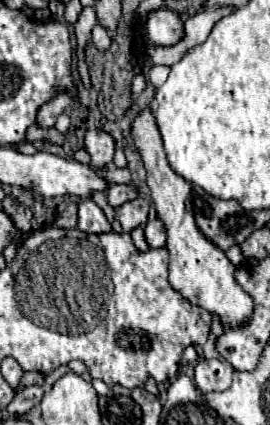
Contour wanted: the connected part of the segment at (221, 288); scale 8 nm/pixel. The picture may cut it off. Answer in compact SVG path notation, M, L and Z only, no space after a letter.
M142 111L138 119L132 123L132 135L134 141L142 153L144 167L148 171L148 187L152 195L152 203L158 211L158 217L166 225L168 233L168 245L170 251L170 283L176 291L180 291L190 303L204 307L210 313L220 315L220 321L224 327L242 325L252 315L252 297L234 281L234 265L228 261L224 251L220 251L214 243L210 243L206 237L202 237L200 229L194 223L194 217L186 211L184 201L190 195L192 183L188 183L184 177L176 175L166 159L166 151L160 139L160 133L156 129L156 121L152 111Z

